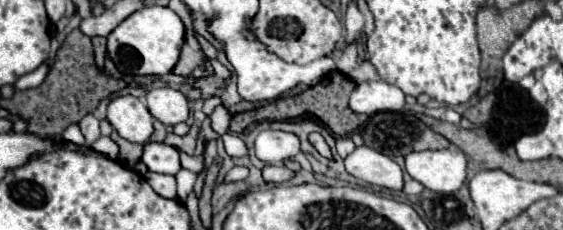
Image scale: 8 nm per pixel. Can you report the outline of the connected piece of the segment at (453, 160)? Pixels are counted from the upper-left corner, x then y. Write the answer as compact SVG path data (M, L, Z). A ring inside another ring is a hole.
M420 151L406 157L406 171L412 179L420 181L426 189L436 193L446 193L448 187L454 187L456 181L466 181L468 173L468 155L462 151L450 153L442 151Z

